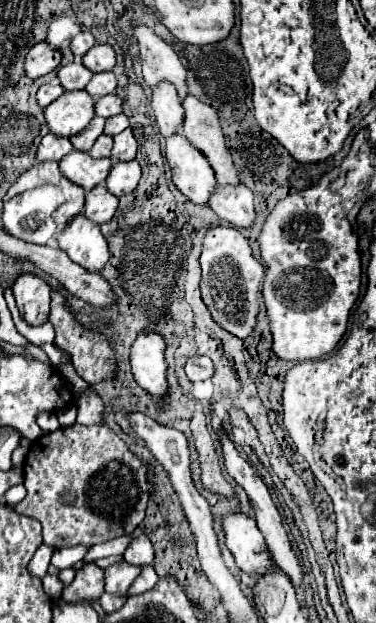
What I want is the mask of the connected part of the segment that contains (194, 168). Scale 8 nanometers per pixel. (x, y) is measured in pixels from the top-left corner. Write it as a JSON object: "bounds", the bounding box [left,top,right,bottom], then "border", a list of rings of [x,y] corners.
{"bounds":[165,133,215,205],"border":[[[181,133],[165,137],[165,155],[177,189],[193,203],[207,205],[215,185],[215,173],[207,163],[207,157],[203,157],[203,153],[199,153],[199,149]]]}

